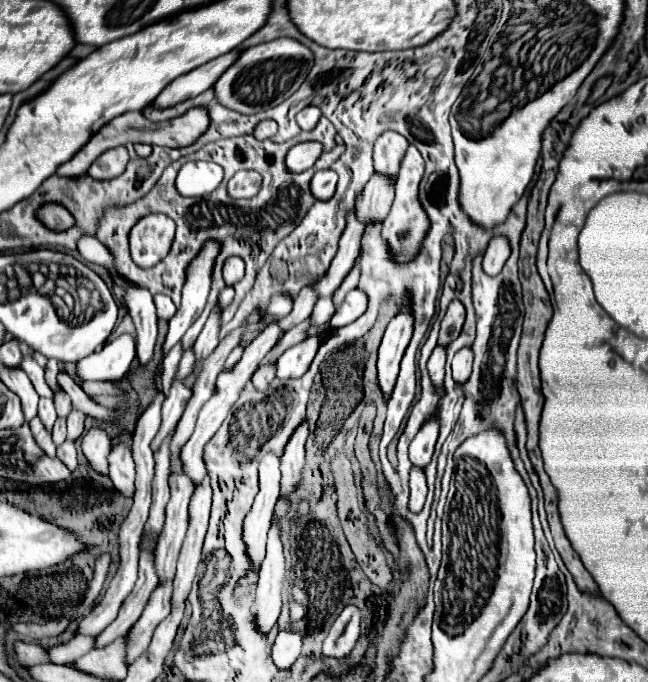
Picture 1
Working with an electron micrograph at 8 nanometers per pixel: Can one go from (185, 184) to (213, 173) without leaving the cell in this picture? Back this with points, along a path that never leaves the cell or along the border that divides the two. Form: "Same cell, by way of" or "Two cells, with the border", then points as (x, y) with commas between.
Same cell, by way of (200, 177)

